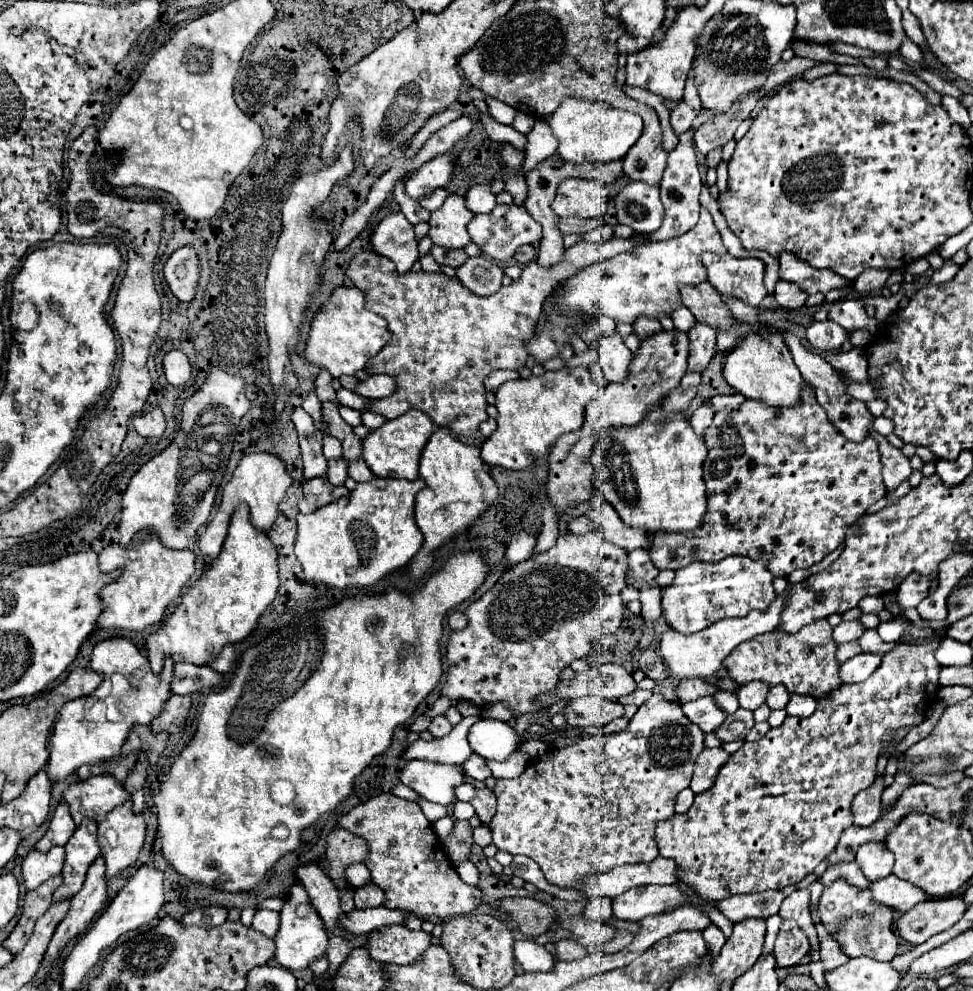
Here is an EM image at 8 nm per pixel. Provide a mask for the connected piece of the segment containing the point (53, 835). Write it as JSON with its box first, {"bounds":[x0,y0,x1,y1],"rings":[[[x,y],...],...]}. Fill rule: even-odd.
{"bounds":[35,800,75,852],"rings":[[[61,800],[51,816],[49,830],[35,844],[35,848],[41,852],[49,852],[53,846],[65,846],[67,840],[73,836],[73,832],[75,832],[75,824],[73,824],[73,818],[69,814],[69,806],[65,800]]]}

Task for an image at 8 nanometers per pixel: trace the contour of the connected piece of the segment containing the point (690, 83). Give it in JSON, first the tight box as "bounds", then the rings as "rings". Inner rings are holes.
{"bounds":[683,70,701,112],"rings":[[[693,70],[689,72],[689,78],[687,78],[687,84],[685,84],[685,96],[683,96],[683,98],[687,100],[687,104],[691,104],[693,108],[697,108],[697,112],[699,112],[699,108],[701,108],[701,100],[699,100],[699,94],[697,94],[695,72],[693,72]]]}

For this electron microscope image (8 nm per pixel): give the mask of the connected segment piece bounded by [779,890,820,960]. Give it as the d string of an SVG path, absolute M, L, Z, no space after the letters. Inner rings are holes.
M795 890L791 896L787 896L783 900L779 916L783 920L797 920L799 922L799 926L805 930L805 934L809 936L809 942L813 946L811 956L815 960L820 960L820 944L819 940L817 940L817 932L815 932L813 920L811 920L811 912L809 912L809 896L811 896L809 890Z

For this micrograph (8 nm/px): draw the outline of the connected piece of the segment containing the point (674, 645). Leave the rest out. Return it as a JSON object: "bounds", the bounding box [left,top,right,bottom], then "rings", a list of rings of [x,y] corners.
{"bounds":[659,590,789,680],"rings":[[[789,590],[781,592],[775,596],[775,602],[771,602],[771,608],[767,608],[767,612],[751,612],[745,618],[731,618],[731,620],[723,620],[723,622],[715,622],[715,626],[709,626],[700,632],[690,634],[679,634],[677,630],[667,630],[661,636],[659,642],[659,650],[661,656],[667,664],[669,676],[673,680],[683,680],[683,678],[709,678],[713,676],[723,664],[723,660],[729,656],[729,652],[739,646],[741,642],[747,642],[759,634],[767,634],[779,628],[781,622],[781,612],[787,604],[787,594]]]}

